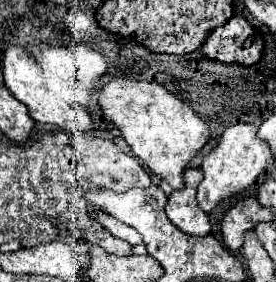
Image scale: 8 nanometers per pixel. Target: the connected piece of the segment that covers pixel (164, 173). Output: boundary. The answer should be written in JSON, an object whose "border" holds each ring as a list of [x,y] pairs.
{"border":[[[110,77],[98,91],[98,105],[104,117],[122,131],[122,137],[134,155],[144,161],[152,173],[156,173],[160,179],[166,179],[172,189],[184,187],[182,173],[188,161],[210,137],[208,125],[184,101],[154,81]]]}

